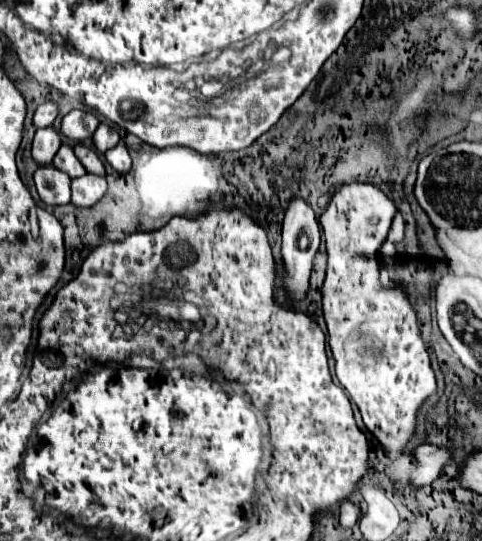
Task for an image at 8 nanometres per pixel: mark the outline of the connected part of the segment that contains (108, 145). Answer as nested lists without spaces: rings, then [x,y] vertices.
[[[102,123],[102,125],[98,125],[96,133],[92,135],[92,141],[94,141],[96,151],[106,153],[108,149],[112,149],[112,147],[114,147],[114,143],[118,143],[118,141],[120,141],[120,137],[118,137],[118,133],[116,133],[112,127],[108,127],[106,123]]]

